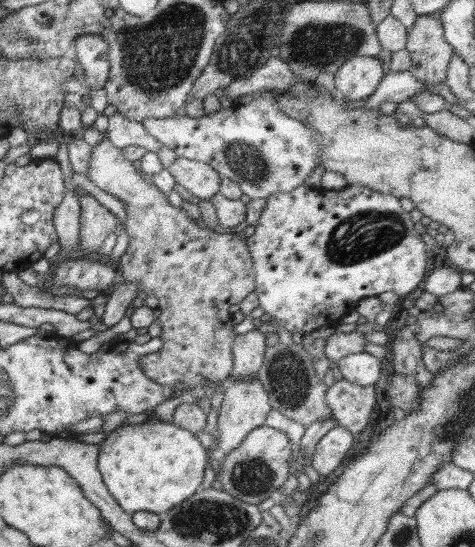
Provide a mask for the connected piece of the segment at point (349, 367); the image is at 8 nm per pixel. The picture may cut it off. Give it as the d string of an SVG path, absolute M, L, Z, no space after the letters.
M366 351L348 354L336 364L345 380L361 386L374 386L381 376L381 361Z

